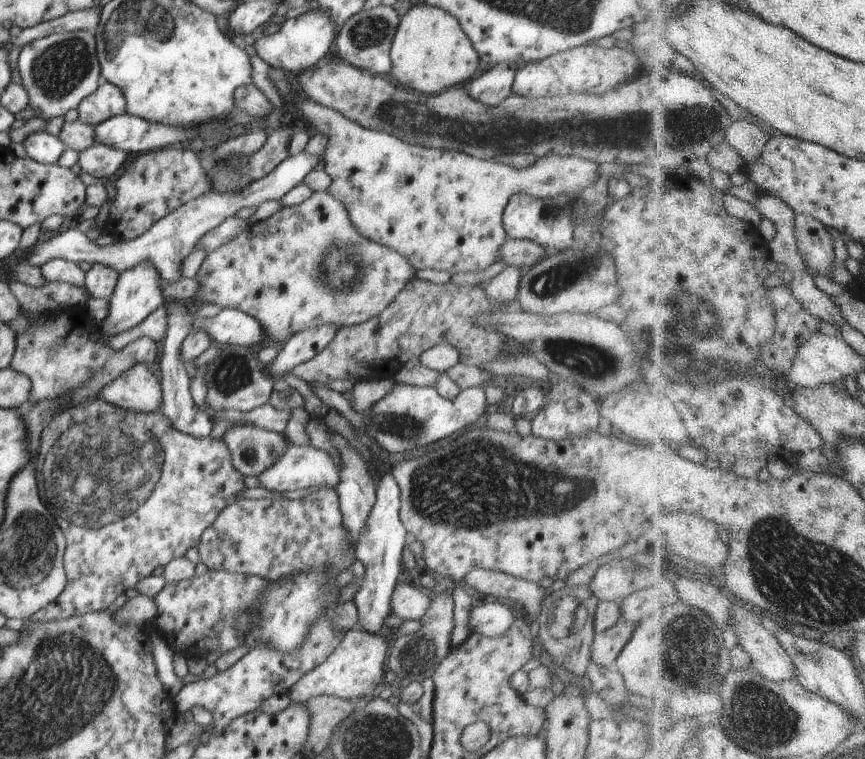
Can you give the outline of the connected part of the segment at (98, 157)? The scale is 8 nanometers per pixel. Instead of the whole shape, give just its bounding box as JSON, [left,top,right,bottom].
[78,143,129,182]

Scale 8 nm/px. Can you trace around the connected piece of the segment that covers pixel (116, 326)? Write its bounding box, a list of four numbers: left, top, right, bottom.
[100,261,164,336]

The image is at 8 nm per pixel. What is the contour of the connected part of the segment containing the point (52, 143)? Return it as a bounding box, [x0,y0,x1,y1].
[22,129,67,164]

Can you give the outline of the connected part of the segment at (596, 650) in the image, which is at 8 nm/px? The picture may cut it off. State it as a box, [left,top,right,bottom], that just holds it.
[591,620,636,666]

